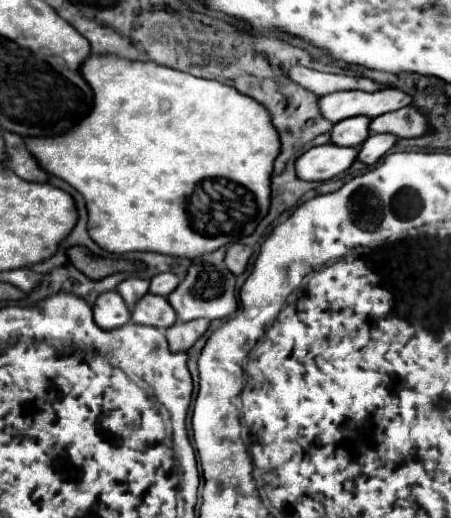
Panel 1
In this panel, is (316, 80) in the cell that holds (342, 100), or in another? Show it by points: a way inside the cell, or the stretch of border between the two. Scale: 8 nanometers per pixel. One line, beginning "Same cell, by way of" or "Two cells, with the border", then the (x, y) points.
Two cells, with the border (320, 96), (328, 95), (329, 93), (334, 93), (337, 91), (348, 90), (375, 92), (383, 90), (387, 87)

